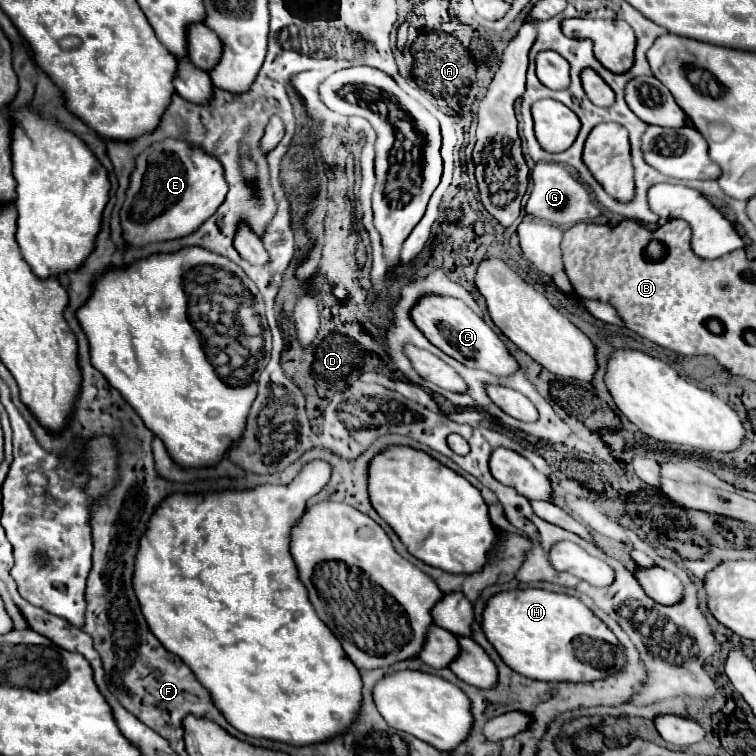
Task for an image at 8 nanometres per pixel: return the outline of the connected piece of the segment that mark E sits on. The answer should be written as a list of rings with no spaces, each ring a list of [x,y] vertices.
[[[166,139],[164,143],[146,149],[136,159],[136,169],[130,177],[130,189],[126,191],[126,201],[120,209],[124,241],[132,247],[146,247],[152,241],[172,241],[192,235],[208,217],[212,217],[212,213],[216,213],[226,191],[228,185],[218,159],[200,149],[188,147],[184,141]]]

